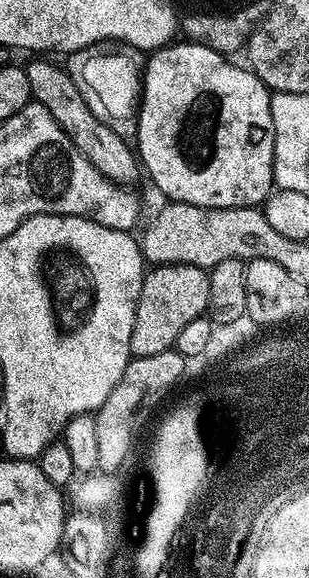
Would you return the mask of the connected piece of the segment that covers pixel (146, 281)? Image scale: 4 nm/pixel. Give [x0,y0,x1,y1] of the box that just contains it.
[130,265,209,356]

